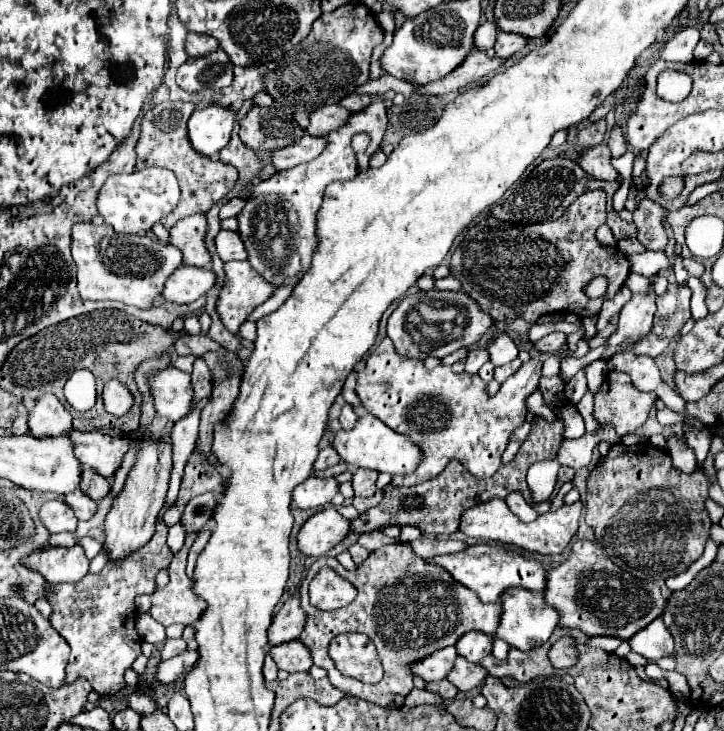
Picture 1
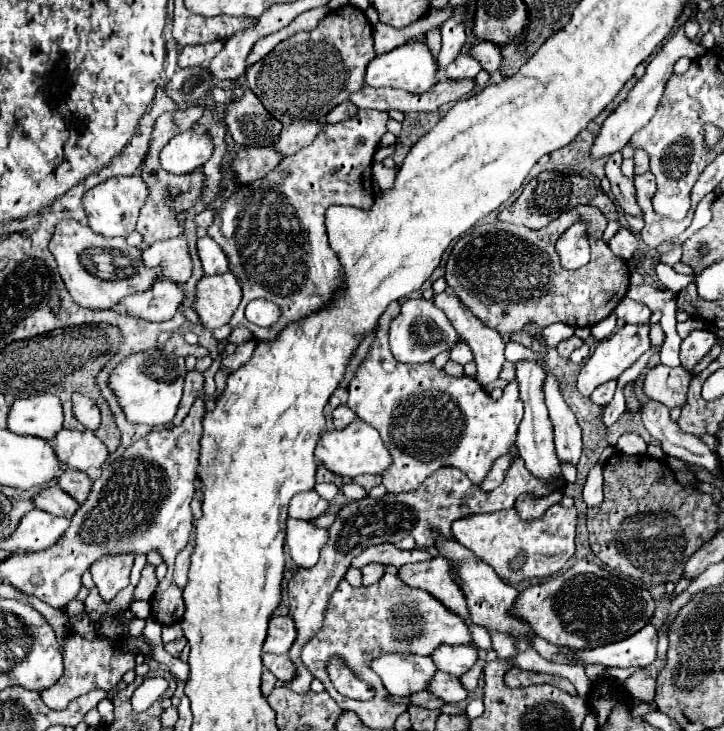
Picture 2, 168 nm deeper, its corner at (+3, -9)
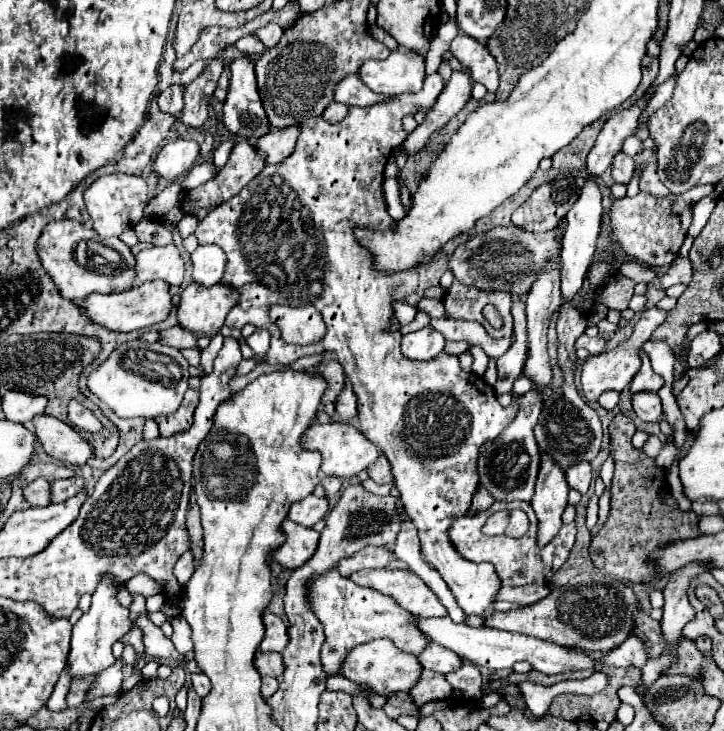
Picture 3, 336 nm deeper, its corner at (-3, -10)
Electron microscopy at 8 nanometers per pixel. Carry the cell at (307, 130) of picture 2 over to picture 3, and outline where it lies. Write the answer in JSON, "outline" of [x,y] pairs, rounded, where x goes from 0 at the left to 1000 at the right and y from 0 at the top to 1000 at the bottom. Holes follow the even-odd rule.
{"outline":[[[412,172],[373,178],[367,186],[359,186],[359,192],[351,194],[351,202],[362,211],[367,224],[387,224],[395,213],[403,211],[412,183],[414,183]]]}

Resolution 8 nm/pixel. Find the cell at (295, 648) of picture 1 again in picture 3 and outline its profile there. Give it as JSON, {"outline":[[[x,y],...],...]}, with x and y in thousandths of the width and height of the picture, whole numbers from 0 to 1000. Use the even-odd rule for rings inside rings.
{"outline":[[[354,892],[351,911],[354,911],[354,917],[356,917],[359,925],[387,927],[390,919],[392,919],[390,895],[384,895],[384,892]]]}

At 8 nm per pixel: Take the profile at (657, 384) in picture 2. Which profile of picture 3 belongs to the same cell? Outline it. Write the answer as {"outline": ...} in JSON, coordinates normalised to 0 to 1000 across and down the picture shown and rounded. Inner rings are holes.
{"outline":[[[887,479],[887,503],[881,506],[881,512],[876,514],[876,520],[870,523],[867,534],[870,536],[890,536],[890,534],[898,534],[898,536],[909,536],[914,528],[917,528],[917,520],[912,512],[906,512],[901,506],[901,498],[898,498],[898,490],[895,484]]]}

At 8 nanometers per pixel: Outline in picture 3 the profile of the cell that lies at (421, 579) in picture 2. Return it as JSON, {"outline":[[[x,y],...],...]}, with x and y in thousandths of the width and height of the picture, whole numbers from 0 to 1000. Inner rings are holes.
{"outline":[[[500,780],[483,785],[483,793],[517,804],[533,815],[541,815],[555,832],[569,840],[594,845],[594,843],[616,843],[616,832],[608,826],[605,815],[577,791],[569,780]]]}

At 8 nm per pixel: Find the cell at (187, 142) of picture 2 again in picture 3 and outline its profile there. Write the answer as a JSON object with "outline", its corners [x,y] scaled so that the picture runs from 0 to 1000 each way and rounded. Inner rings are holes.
{"outline":[[[240,192],[240,194],[232,194],[218,211],[215,211],[215,219],[210,222],[210,233],[238,249],[243,244],[249,244],[251,238],[257,238],[268,219],[273,216],[276,211],[276,202],[268,192]]]}

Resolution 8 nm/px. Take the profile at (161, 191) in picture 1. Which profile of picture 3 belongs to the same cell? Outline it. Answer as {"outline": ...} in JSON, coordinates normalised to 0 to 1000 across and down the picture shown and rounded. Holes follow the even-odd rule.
{"outline":[[[185,238],[138,241],[135,246],[130,246],[119,257],[116,274],[119,274],[122,293],[127,298],[127,312],[135,317],[135,323],[141,323],[141,326],[166,323],[171,315],[185,312],[185,306],[196,301],[199,285],[204,279],[202,246],[193,244],[193,241],[185,241]]]}

